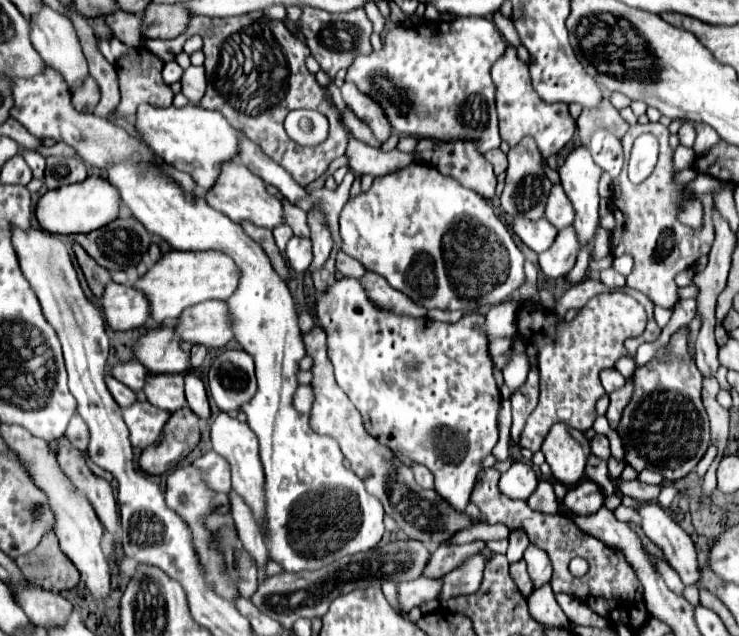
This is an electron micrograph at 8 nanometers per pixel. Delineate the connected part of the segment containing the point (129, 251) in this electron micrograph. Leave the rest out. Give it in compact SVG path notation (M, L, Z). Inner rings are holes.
M133 217L127 219L115 219L109 225L103 225L99 229L95 229L93 233L85 233L85 235L75 235L75 241L105 269L109 271L121 271L127 267L135 267L141 257L147 253L149 245L151 245L151 233L147 233L147 229L135 221Z

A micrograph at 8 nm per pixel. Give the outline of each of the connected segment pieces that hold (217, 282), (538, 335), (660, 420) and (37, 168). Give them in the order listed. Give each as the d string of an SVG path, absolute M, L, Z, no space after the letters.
M167 251L143 277L139 277L133 287L145 293L147 301L151 301L151 319L161 325L167 321L175 321L185 307L197 305L207 299L229 299L237 287L239 269L231 261L231 257L215 251Z
M623 291L603 293L591 299L583 309L577 311L571 323L555 317L553 313L545 313L539 307L523 305L517 311L517 331L523 341L533 343L537 347L539 361L539 405L527 419L527 425L519 437L519 445L531 449L533 453L541 449L545 435L551 425L563 421L559 409L567 409L567 425L579 431L587 431L597 413L595 403L599 397L606 394L599 373L607 367L613 367L619 357L625 357L627 351L623 341L629 337L639 337L645 331L645 309Z
M681 327L669 339L667 361L655 361L653 359L647 365L635 367L635 373L631 377L635 391L633 391L633 397L631 397L627 409L623 409L623 417L621 417L619 427L617 427L617 433L619 433L621 441L623 441L627 463L635 471L653 469L653 471L661 473L667 481L681 479L689 471L693 471L695 465L705 455L707 447L711 445L709 417L707 417L707 411L705 411L705 407L701 403L701 379L703 377L701 377L695 361L691 359L687 345L689 345L689 331Z
M23 151L23 157L27 161L27 165L33 171L33 177L43 179L43 171L45 171L45 157L39 155L37 151Z

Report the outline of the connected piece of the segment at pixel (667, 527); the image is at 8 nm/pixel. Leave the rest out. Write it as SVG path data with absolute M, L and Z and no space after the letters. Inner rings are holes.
M643 503L643 507L637 509L643 517L645 535L663 551L667 563L679 573L683 585L697 585L701 581L701 567L691 537L657 503Z

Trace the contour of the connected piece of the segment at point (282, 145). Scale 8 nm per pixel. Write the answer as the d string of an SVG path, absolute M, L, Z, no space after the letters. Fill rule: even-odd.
M261 11L245 13L229 19L191 17L187 29L174 39L147 39L143 47L153 51L164 62L172 61L183 50L189 33L203 37L205 69L207 69L207 93L201 99L203 109L223 113L237 131L247 133L275 163L279 163L299 185L309 185L325 173L335 157L341 157L347 149L347 133L339 121L339 109L325 99L323 87L307 71L305 59L309 49L305 41L289 31L283 21L265 17ZM293 109L317 109L329 119L329 137L317 147L301 147L289 139L283 131L283 121Z

